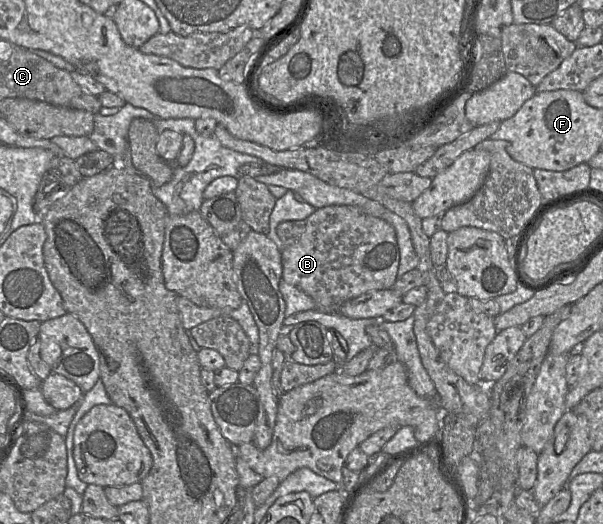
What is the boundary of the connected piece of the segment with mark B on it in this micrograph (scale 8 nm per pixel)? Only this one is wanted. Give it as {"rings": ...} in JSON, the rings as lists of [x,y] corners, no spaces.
{"rings":[[[330,205],[318,208],[305,219],[281,222],[276,231],[283,242],[282,279],[310,296],[316,303],[316,310],[332,311],[347,300],[368,291],[390,289],[397,279],[400,254],[394,227],[355,206]]]}

